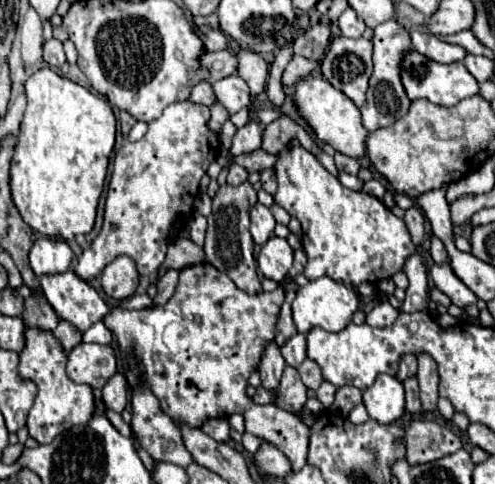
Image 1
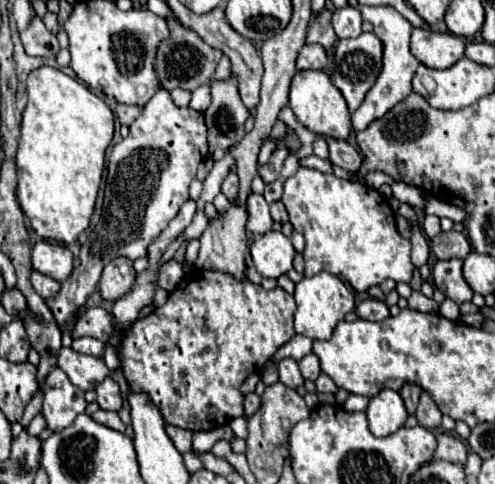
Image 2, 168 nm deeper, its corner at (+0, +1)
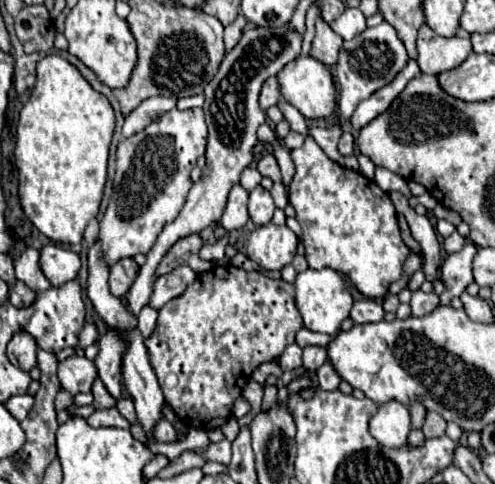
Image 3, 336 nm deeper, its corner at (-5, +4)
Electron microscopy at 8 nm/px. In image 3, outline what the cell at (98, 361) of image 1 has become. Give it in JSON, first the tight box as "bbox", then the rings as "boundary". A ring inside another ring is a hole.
{"bbox":[58,355,96,395],"boundary":[[[72,355],[66,361],[58,363],[58,379],[62,389],[66,389],[72,395],[88,393],[92,381],[96,379],[96,365],[86,357]]]}

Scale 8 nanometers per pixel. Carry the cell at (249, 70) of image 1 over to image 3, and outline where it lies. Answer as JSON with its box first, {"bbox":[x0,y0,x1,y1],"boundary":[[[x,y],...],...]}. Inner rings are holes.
{"bbox":[260,77,280,111],"boundary":[[[270,77],[264,87],[262,87],[262,93],[260,93],[260,107],[266,111],[268,107],[276,105],[280,101],[280,87],[278,87],[278,81],[276,77]]]}

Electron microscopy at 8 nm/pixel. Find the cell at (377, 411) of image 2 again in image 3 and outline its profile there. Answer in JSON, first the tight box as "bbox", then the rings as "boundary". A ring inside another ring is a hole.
{"bbox":[370,401,410,449],"boundary":[[[388,401],[378,407],[378,413],[370,419],[370,435],[388,449],[398,449],[406,443],[410,433],[408,407],[396,401]]]}

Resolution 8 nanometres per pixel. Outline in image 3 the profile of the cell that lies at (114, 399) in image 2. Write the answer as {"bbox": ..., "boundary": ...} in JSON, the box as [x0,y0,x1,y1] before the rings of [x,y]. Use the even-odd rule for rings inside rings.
{"bbox":[92,379,116,409],"boundary":[[[96,379],[92,383],[92,405],[94,409],[108,409],[108,407],[114,407],[116,405],[116,399],[112,399],[112,395],[108,395],[108,391],[104,391],[104,385],[100,383],[100,379]]]}

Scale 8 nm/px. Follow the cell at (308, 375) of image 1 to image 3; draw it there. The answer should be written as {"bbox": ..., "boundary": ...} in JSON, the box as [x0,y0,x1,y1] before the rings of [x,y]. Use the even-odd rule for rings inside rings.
{"bbox":[304,347,328,371],"boundary":[[[304,347],[304,367],[316,371],[324,361],[328,359],[328,353],[324,347]]]}

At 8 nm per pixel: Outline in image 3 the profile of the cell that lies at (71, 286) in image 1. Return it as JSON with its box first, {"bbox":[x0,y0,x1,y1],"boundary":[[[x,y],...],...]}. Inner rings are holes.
{"bbox":[14,247,50,293],"boundary":[[[26,247],[26,249],[16,257],[16,261],[14,261],[16,279],[24,281],[34,293],[40,293],[40,291],[50,289],[48,279],[46,279],[44,273],[40,271],[38,257],[40,257],[40,251],[38,251],[38,249]]]}

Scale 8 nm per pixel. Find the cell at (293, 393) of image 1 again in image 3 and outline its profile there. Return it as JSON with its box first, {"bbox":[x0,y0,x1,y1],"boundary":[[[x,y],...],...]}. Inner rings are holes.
{"bbox":[280,343,302,371],"boundary":[[[292,343],[286,347],[286,351],[280,355],[280,367],[282,371],[292,371],[296,367],[302,367],[302,349]]]}

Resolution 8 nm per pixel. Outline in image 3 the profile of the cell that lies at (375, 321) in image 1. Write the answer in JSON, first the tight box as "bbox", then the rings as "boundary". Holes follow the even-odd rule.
{"bbox":[350,299,384,325],"boundary":[[[362,299],[362,301],[356,301],[354,307],[352,307],[352,311],[350,311],[350,319],[352,319],[356,325],[382,321],[382,319],[384,319],[382,303],[376,301],[376,299]]]}

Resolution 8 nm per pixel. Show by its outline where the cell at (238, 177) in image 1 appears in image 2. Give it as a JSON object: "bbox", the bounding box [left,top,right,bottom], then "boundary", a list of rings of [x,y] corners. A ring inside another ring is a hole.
{"bbox":[221,172,239,202],"boundary":[[[229,172],[227,178],[223,180],[223,186],[221,186],[221,192],[233,202],[237,198],[237,186],[239,186],[239,180],[237,180],[237,174]]]}

